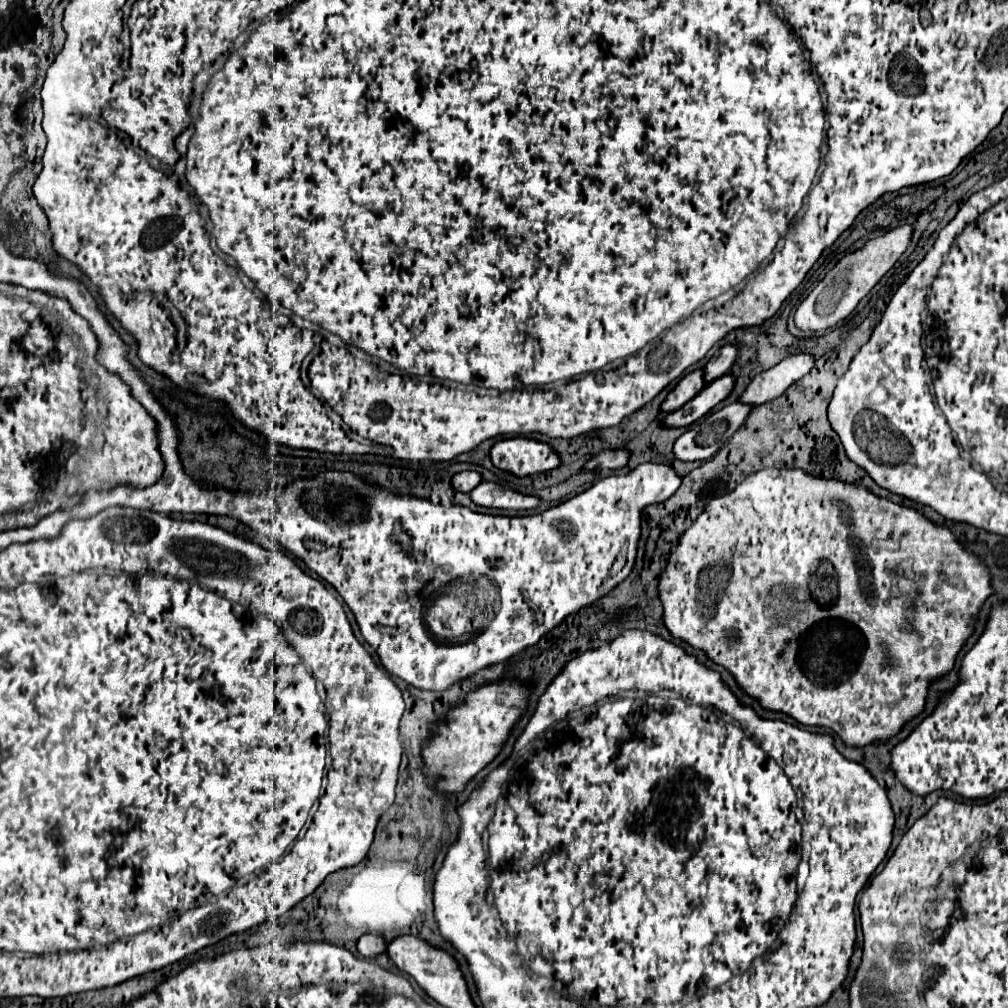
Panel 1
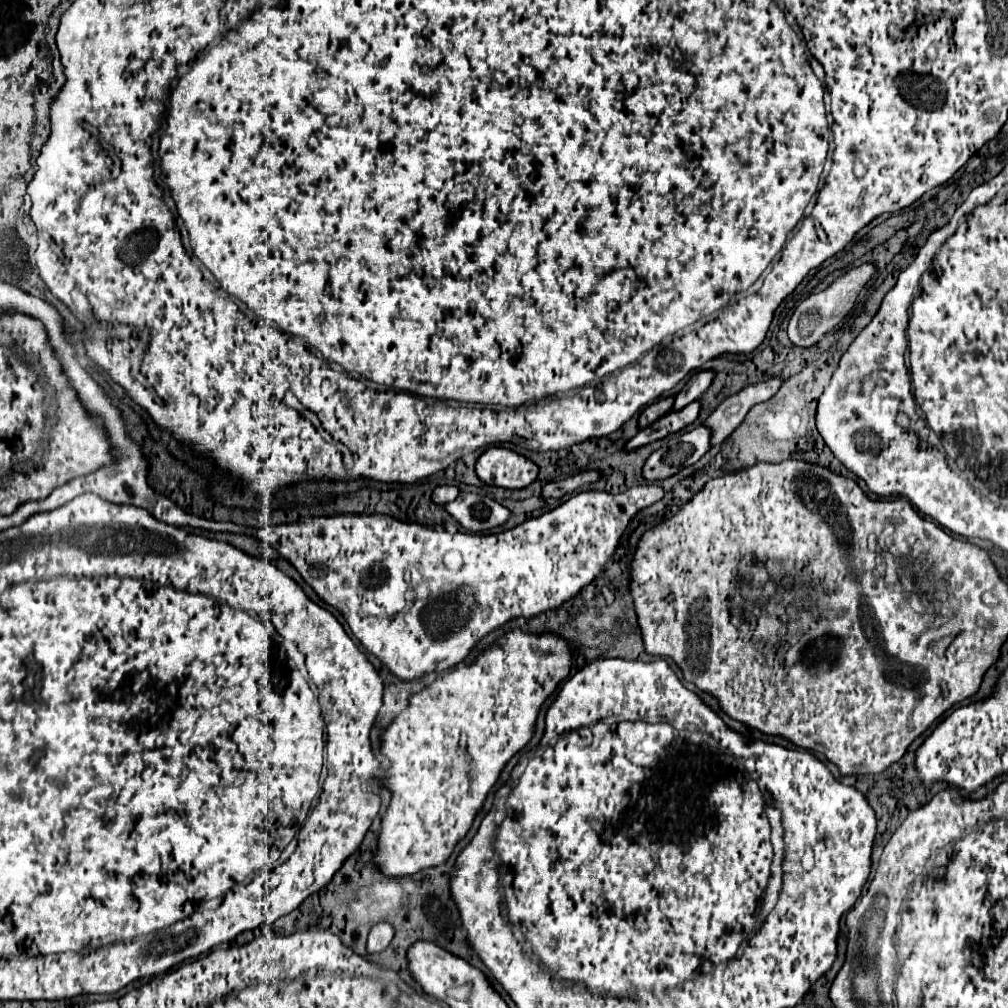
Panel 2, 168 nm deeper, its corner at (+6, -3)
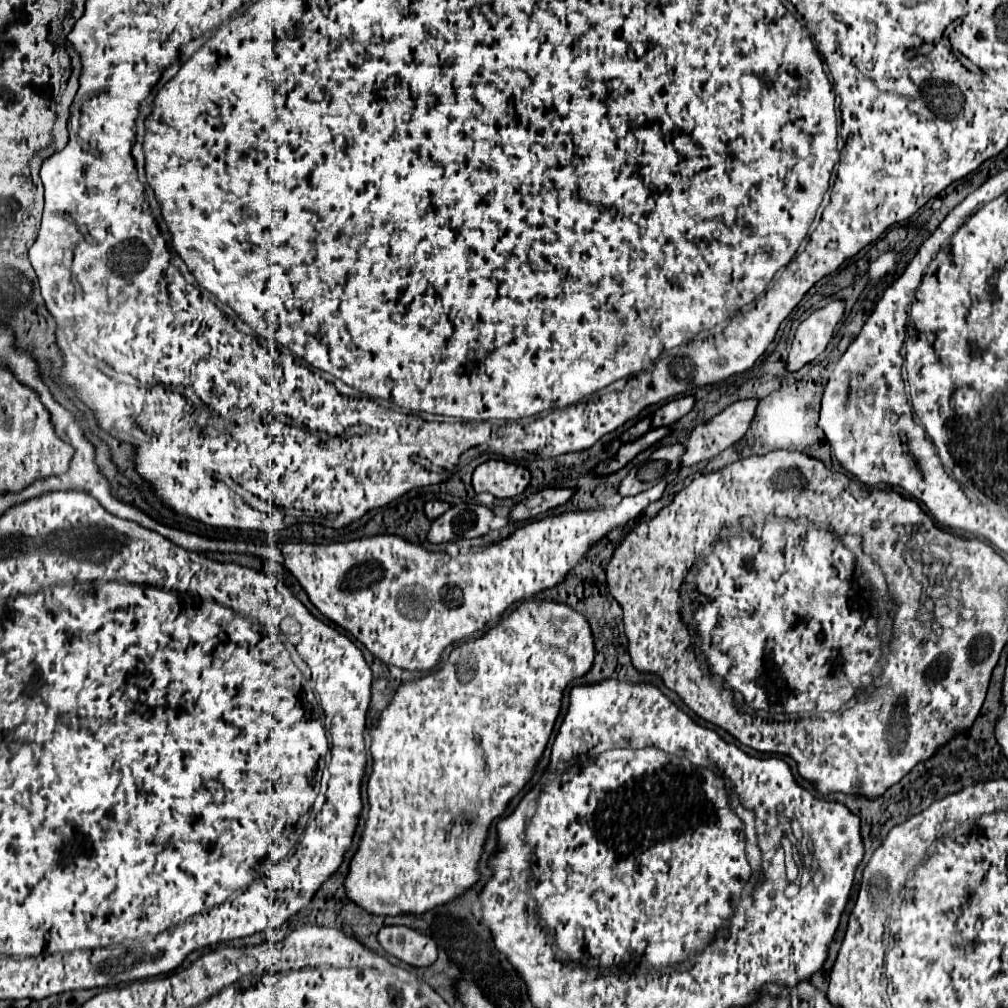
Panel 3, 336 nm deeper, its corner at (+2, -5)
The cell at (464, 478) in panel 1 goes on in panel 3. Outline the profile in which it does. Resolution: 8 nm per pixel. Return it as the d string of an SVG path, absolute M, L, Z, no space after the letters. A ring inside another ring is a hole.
M429 501L429 503L425 503L425 515L429 517L429 519L437 519L441 513L445 513L449 509L449 505L447 503L443 503L443 501Z

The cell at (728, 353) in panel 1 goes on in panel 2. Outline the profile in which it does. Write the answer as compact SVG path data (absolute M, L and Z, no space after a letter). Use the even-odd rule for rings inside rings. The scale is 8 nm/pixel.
M707 369L707 371L701 371L701 373L691 375L691 379L685 383L685 387L677 393L673 409L683 409L685 405L689 405L695 399L699 399L709 389L713 377L715 377L715 371L713 369Z

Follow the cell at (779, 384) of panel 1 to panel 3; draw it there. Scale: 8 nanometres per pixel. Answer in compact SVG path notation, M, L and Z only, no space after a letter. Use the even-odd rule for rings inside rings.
M737 401L729 405L725 411L709 419L707 423L699 423L685 443L685 453L681 455L681 467L689 467L701 461L709 461L733 443L737 443L751 425L755 415L757 401Z

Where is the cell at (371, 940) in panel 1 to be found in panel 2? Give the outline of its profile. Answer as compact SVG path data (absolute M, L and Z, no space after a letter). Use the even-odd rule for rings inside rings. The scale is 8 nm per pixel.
M379 923L371 929L369 939L367 939L367 953L381 953L389 947L393 939L393 927L389 923Z

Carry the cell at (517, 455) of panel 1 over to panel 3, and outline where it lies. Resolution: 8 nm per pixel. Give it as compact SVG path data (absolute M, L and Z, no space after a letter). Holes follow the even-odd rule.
M485 461L473 473L475 493L491 493L497 499L515 497L525 491L531 481L531 473L515 463L507 461Z

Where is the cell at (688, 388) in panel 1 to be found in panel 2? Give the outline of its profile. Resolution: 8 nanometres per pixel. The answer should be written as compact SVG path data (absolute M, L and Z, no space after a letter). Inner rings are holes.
M665 397L665 399L659 399L653 405L649 405L639 417L639 427L649 427L651 423L655 423L663 415L667 415L673 409L673 399L675 397Z

